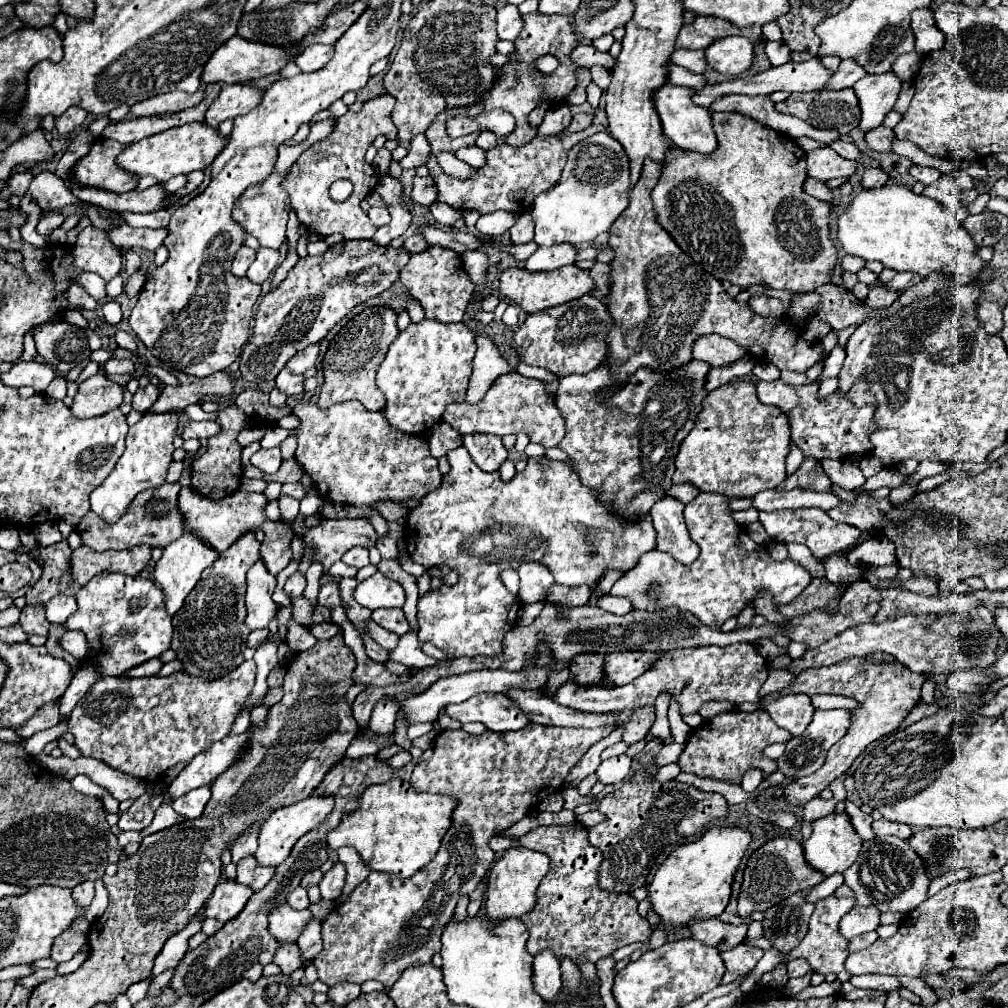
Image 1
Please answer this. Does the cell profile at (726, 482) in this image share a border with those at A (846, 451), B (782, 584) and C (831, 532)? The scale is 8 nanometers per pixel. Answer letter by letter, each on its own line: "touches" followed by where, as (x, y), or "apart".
A: touches (764, 402)
B: touches (716, 491)
C: apart

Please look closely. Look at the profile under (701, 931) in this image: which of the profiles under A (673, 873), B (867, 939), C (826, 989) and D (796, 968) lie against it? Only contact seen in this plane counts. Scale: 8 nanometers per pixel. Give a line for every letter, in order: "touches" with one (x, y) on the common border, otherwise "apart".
A: touches (701, 921)
B: apart
C: apart
D: apart

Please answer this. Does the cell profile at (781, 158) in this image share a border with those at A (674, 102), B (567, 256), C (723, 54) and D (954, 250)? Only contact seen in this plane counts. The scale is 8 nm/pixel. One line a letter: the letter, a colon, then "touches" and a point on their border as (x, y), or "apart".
A: touches (699, 151)
B: apart
C: apart
D: touches (837, 247)

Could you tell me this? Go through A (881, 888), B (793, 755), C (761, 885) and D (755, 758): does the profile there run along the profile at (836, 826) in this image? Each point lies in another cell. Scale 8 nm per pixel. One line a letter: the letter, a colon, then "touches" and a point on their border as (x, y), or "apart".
A: touches (856, 858)
B: apart
C: touches (809, 865)
D: apart

